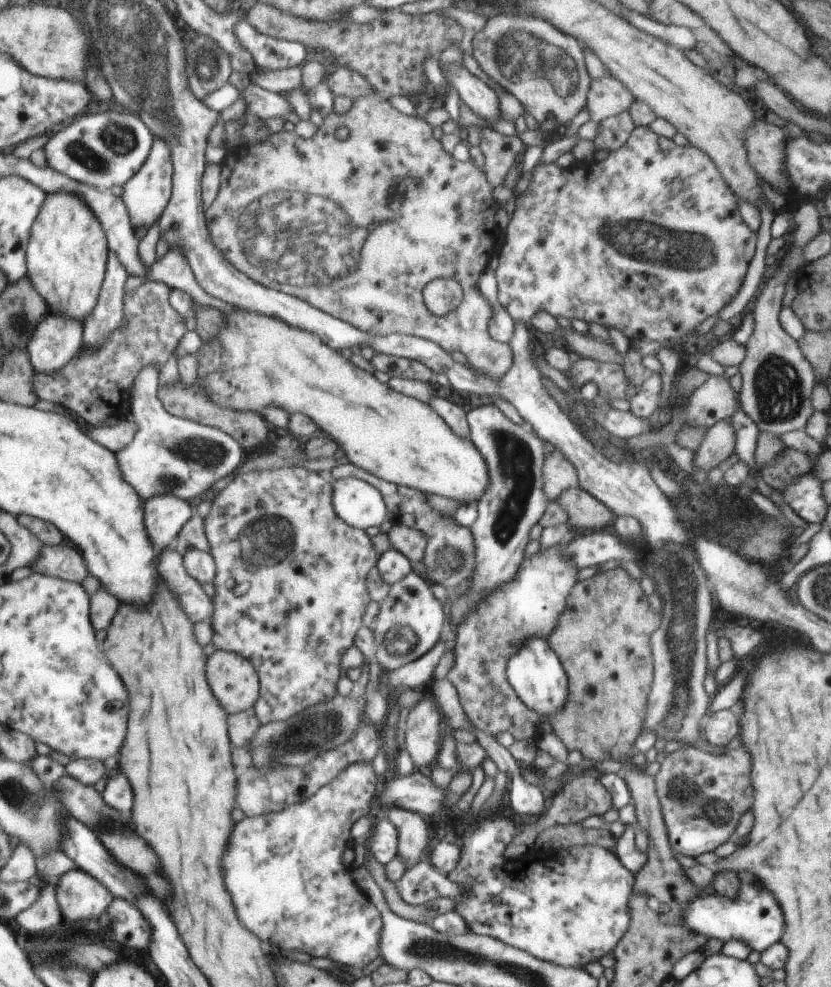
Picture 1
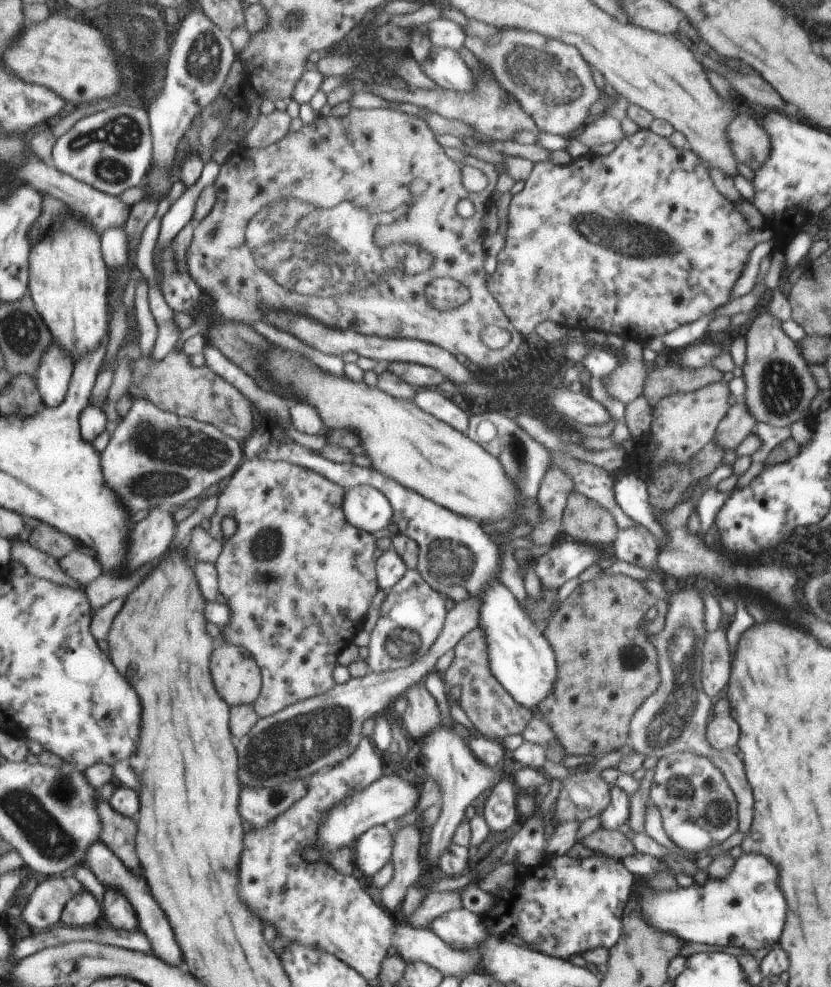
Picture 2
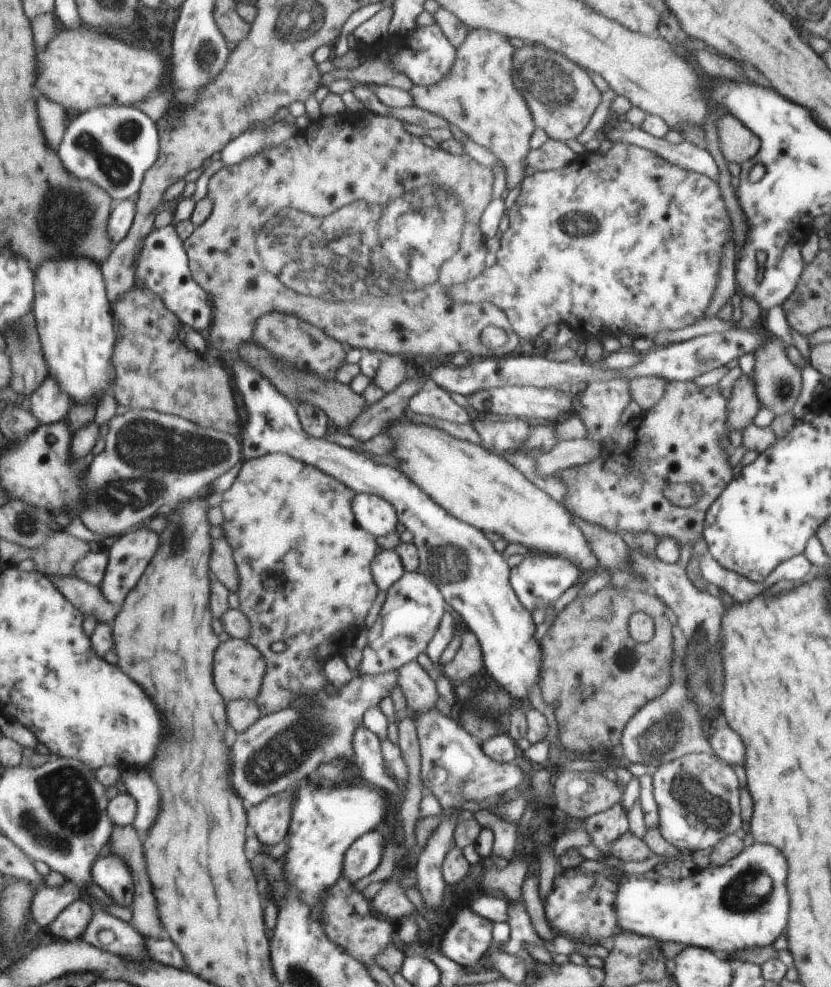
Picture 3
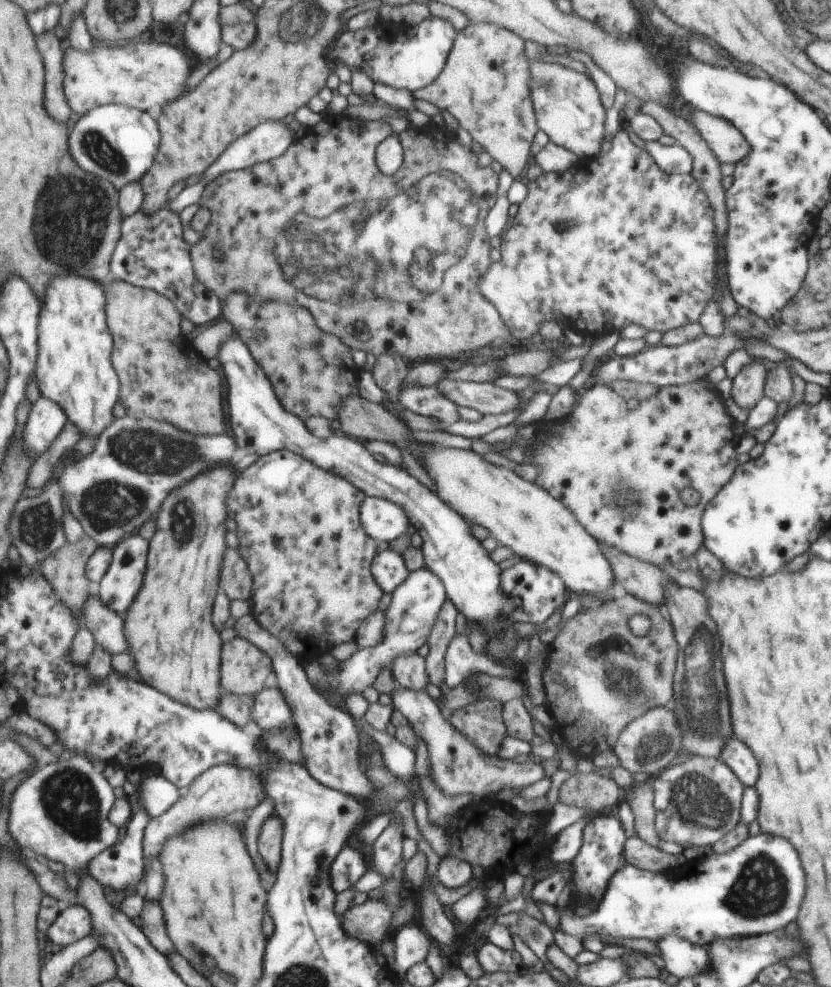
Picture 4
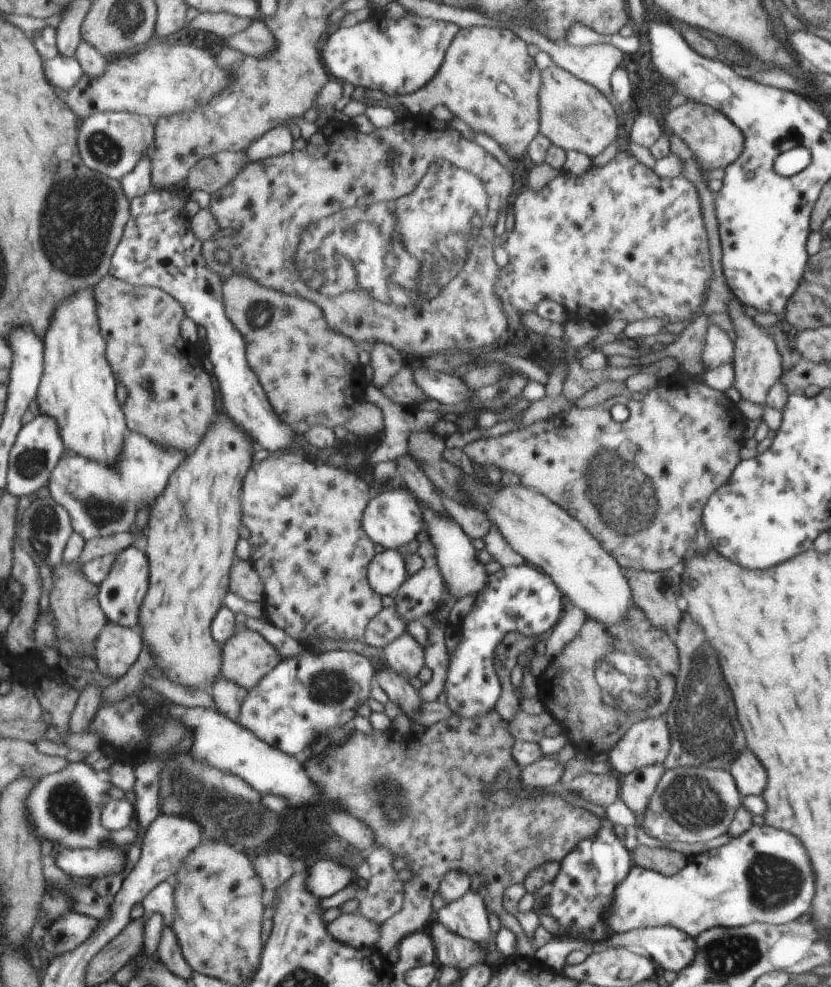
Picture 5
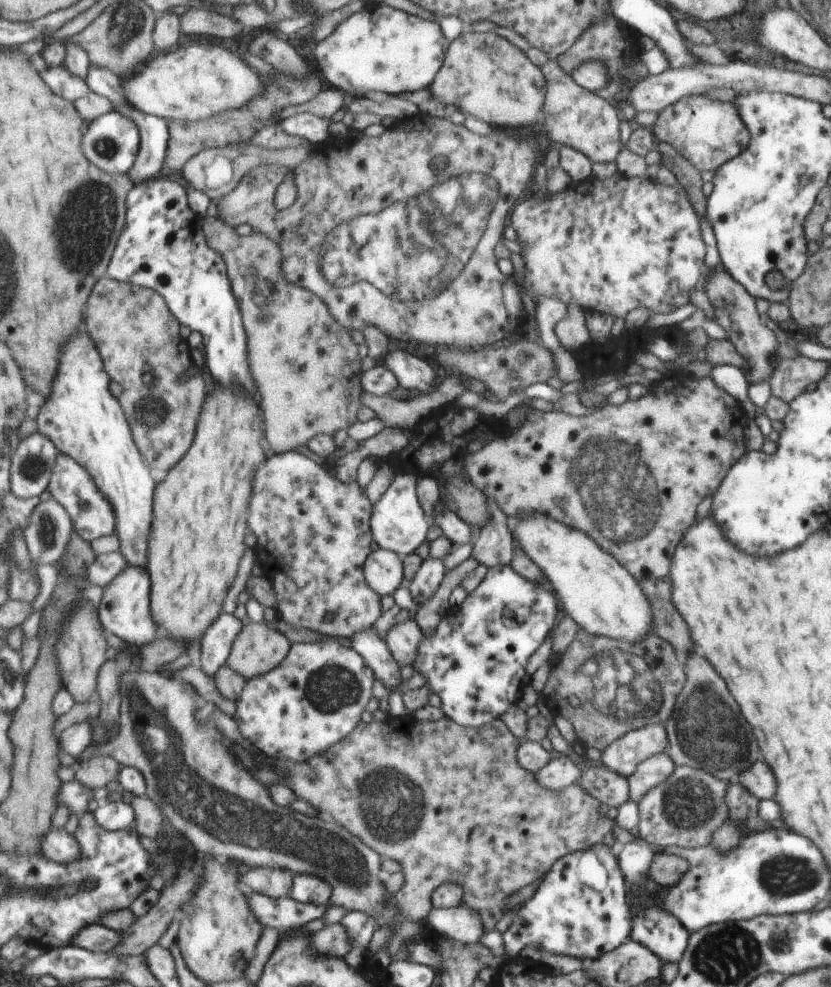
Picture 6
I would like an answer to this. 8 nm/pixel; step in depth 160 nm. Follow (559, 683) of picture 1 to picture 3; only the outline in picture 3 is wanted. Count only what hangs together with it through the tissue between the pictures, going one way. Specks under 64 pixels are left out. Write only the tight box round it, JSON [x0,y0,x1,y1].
[227,357,541,698]

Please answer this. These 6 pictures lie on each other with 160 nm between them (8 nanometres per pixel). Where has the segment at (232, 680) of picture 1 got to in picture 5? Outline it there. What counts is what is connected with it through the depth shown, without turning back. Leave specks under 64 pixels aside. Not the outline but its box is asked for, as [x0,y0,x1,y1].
[220,629,283,691]

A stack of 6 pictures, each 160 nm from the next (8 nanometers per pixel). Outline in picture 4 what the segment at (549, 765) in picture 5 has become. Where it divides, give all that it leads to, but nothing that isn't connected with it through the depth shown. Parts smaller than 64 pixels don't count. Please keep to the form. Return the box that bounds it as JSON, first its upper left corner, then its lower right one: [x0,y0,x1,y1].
[391,686,543,805]

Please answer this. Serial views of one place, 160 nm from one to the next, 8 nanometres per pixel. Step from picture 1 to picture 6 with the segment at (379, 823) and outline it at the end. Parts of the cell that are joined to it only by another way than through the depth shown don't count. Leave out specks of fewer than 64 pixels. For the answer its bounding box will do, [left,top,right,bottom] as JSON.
[292,873,334,905]

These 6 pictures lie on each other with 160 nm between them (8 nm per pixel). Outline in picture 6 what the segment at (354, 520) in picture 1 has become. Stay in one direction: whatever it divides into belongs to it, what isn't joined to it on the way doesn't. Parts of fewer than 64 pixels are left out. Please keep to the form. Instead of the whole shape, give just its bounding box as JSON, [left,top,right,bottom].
[369,470,429,557]

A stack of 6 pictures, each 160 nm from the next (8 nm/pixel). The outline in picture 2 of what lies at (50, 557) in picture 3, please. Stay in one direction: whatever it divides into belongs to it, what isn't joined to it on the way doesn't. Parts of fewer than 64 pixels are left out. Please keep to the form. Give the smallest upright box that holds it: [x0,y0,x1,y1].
[28,521,79,560]

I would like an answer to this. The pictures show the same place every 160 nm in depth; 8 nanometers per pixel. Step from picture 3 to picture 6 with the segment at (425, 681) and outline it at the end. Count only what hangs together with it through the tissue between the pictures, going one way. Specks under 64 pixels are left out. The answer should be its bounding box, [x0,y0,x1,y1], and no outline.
[384,619,421,666]

